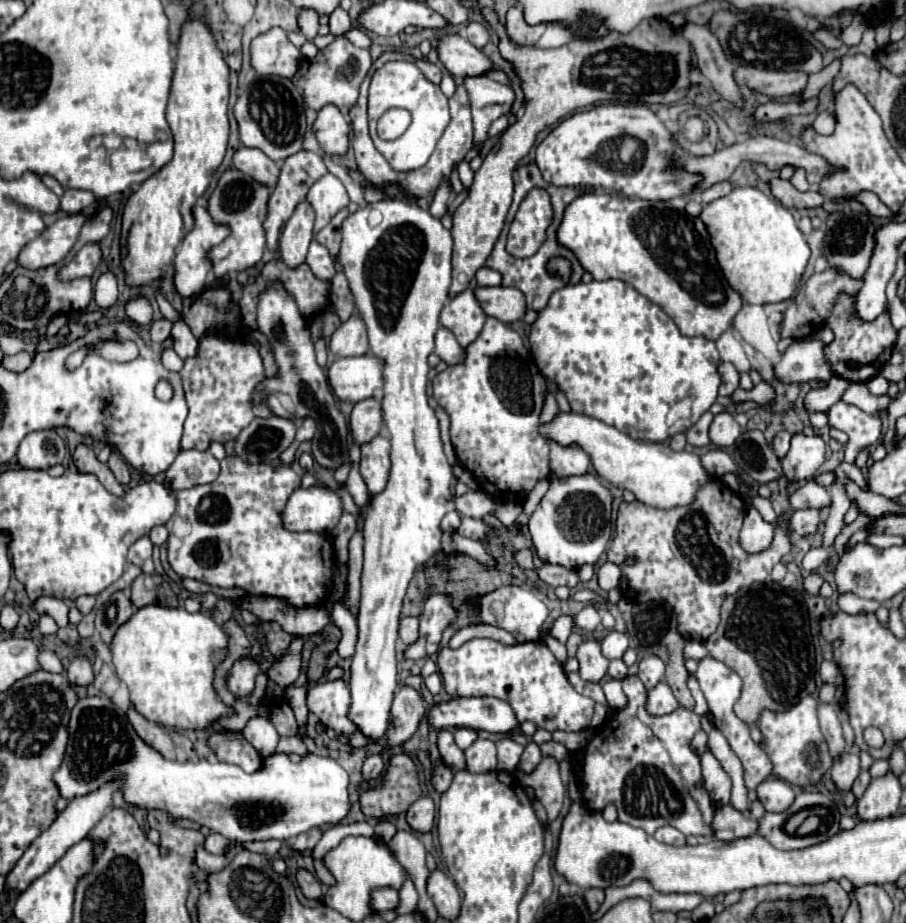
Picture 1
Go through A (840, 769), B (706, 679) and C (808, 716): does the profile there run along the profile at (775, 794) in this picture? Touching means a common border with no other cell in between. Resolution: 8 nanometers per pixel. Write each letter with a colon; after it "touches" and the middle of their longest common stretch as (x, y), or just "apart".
A: apart
B: touches (763, 780)
C: touches (785, 781)

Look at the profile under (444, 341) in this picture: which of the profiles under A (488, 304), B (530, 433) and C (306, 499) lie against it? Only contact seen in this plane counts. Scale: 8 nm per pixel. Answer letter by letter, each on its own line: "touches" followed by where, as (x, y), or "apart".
A: apart
B: touches (459, 362)
C: apart

